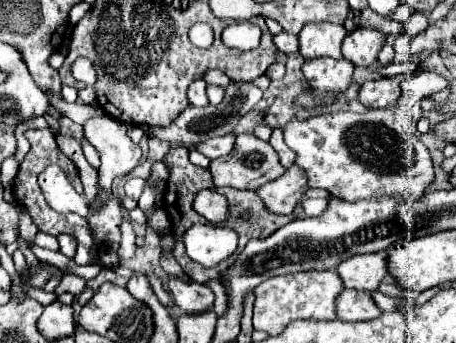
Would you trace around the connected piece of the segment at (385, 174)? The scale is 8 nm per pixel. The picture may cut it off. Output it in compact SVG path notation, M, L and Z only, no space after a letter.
M390 108L370 110L366 114L336 112L320 114L306 120L290 120L284 128L286 144L296 152L296 164L308 174L310 188L324 188L342 200L376 200L380 196L398 196L404 200L422 198L424 190L434 182L434 164L428 148L418 140L414 128L402 122Z

